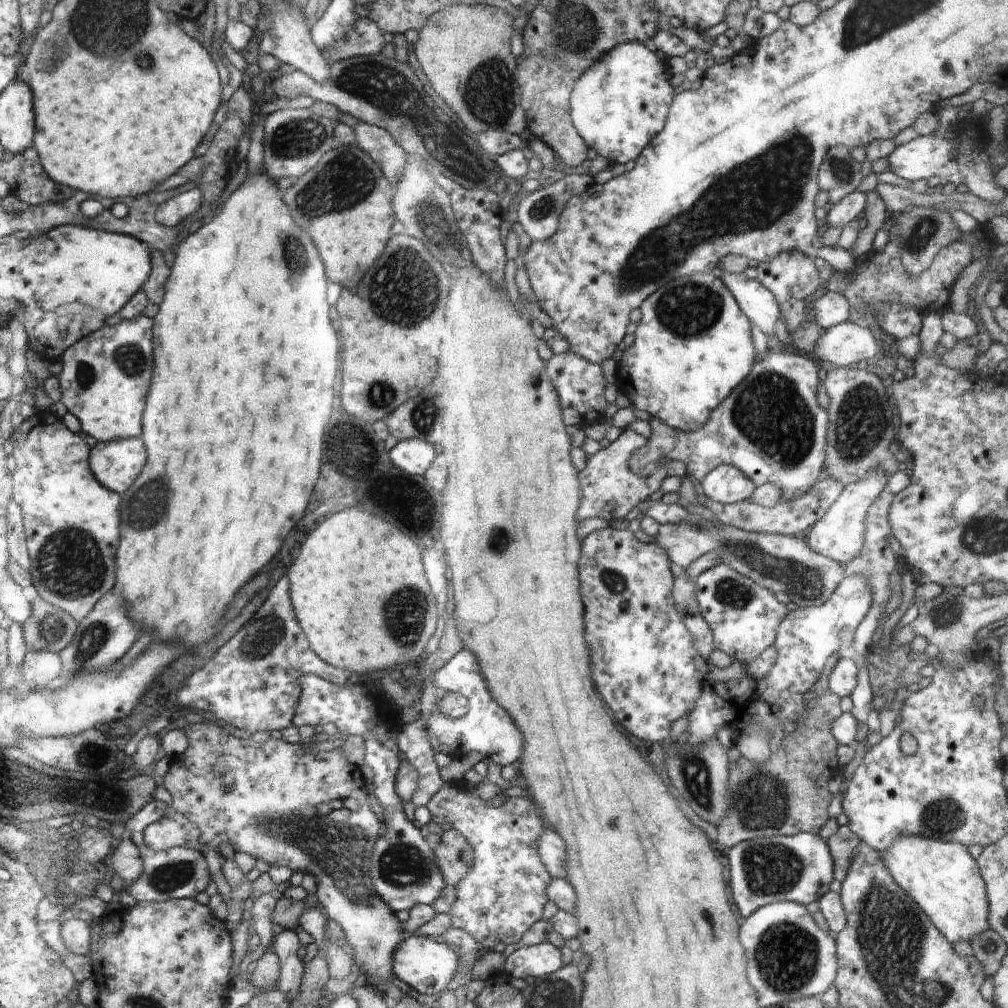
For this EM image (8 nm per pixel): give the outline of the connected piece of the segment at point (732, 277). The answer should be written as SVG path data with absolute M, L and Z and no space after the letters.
M723 273L722 282L732 294L746 318L758 326L768 337L775 335L779 304L776 297L757 279L749 279L743 273Z

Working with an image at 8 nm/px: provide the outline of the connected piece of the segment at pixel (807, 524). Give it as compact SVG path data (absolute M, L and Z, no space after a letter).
M822 469L818 482L814 482L812 490L808 490L806 494L790 500L790 502L780 502L772 508L766 508L759 504L750 502L750 499L730 504L720 504L715 500L704 497L701 495L703 506L712 510L712 518L722 524L729 524L738 528L738 530L744 530L744 532L763 532L766 534L781 534L782 536L794 536L794 538L804 539L807 532L828 512L828 508L832 506L833 502L836 502L836 498L840 496L840 492L844 484L834 480L834 478L828 478L826 470Z

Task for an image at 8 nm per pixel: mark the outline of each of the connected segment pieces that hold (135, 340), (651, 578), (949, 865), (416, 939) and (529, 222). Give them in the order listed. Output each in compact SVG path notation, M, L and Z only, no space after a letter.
M146 315L125 319L115 326L104 326L87 337L80 338L67 348L61 356L62 370L57 376L60 381L61 401L67 412L80 421L82 432L89 434L93 442L108 442L114 439L131 439L143 434L144 404L150 388L150 376L154 368L152 356L152 326L154 320Z
M610 526L598 529L588 534L581 543L581 558L579 560L580 568L580 592L582 592L582 602L584 602L584 622L586 622L586 642L592 652L592 678L598 686L598 692L602 694L604 702L608 708L614 712L616 720L620 722L624 730L630 732L640 740L650 740L650 742L665 742L670 736L670 726L680 718L688 714L692 704L700 698L705 687L705 680L697 669L695 658L699 655L696 646L690 636L686 625L682 622L676 605L674 604L672 589L674 576L670 572L670 559L663 548L658 543L643 543L636 539L634 533L629 529L614 529Z
M902 836L896 838L888 850L882 851L882 862L894 882L916 902L948 942L971 943L990 929L986 884L967 847L958 842Z
M406 935L392 956L392 972L398 980L427 996L441 995L453 987L458 978L458 970L458 953L445 942L433 937Z
M559 175L558 179L545 188L532 191L530 196L525 196L519 200L517 211L517 222L522 226L522 230L530 236L531 242L544 242L548 240L558 230L559 214L565 210L566 203L572 196L580 196L595 185L593 176L590 175Z

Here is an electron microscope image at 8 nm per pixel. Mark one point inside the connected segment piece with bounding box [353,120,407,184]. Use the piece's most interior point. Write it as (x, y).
(381, 147)

